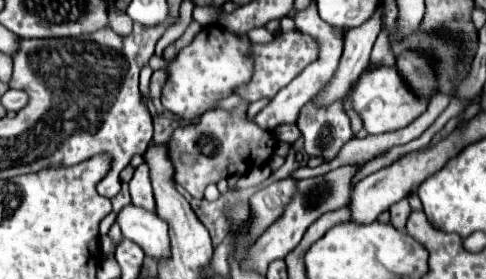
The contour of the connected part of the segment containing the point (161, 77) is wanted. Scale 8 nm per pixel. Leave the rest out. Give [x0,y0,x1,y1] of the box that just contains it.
[150,70,168,99]

